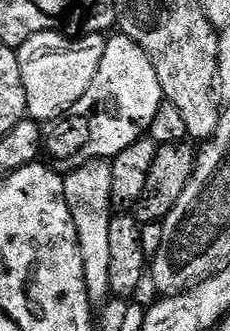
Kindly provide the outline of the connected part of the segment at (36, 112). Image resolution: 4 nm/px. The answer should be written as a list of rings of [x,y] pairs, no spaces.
[[[60,31],[39,33],[26,39],[26,43],[22,43],[16,49],[18,67],[22,71],[22,87],[26,87],[27,116],[33,121],[55,123],[65,113],[69,113],[78,103],[78,99],[82,99],[82,95],[86,95],[90,83],[94,83],[94,75],[102,63],[105,42],[103,36],[99,37],[98,34],[92,33],[89,37],[80,37],[75,41],[72,37],[63,37],[64,35]]]

